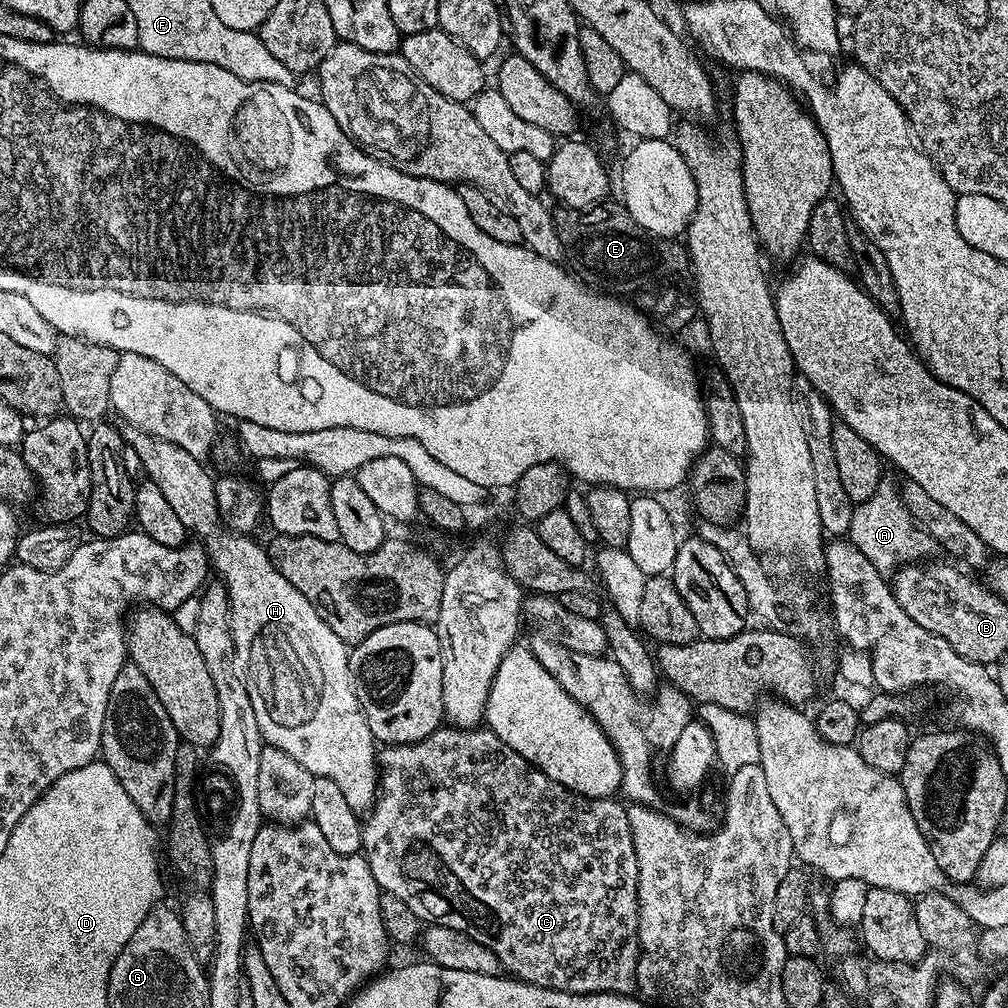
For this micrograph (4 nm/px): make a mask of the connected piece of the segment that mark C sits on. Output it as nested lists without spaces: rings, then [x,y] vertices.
[[[441,726],[441,727],[439,727],[439,728],[437,728],[437,729],[436,729],[436,731],[435,731],[435,732],[431,732],[431,733],[430,733],[430,734],[429,734],[429,735],[428,735],[428,736],[427,736],[427,737],[426,737],[426,738],[422,738],[422,739],[421,739],[421,740],[419,740],[419,741],[418,741],[418,742],[414,742],[414,743],[413,743],[413,744],[389,744],[389,745],[387,745],[387,746],[384,746],[384,747],[381,747],[381,748],[380,748],[380,749],[379,749],[379,752],[378,752],[378,767],[379,767],[379,770],[380,770],[380,783],[379,783],[379,785],[378,785],[378,795],[377,795],[377,798],[376,798],[376,803],[375,803],[375,804],[373,804],[373,805],[372,805],[372,807],[371,807],[371,809],[370,809],[370,811],[369,811],[369,812],[368,812],[368,813],[367,813],[367,815],[365,815],[365,816],[364,816],[364,817],[363,817],[363,820],[362,820],[362,842],[363,842],[363,843],[364,843],[364,847],[363,847],[363,849],[362,849],[362,852],[363,852],[363,855],[364,855],[364,856],[365,856],[365,857],[366,857],[366,859],[367,859],[367,862],[368,862],[368,865],[369,865],[369,866],[370,866],[370,870],[371,870],[371,871],[372,871],[372,873],[373,873],[373,874],[374,874],[374,878],[375,878],[375,879],[376,879],[376,881],[377,881],[377,882],[378,882],[378,886],[379,886],[379,887],[380,887],[380,888],[381,888],[381,889],[382,889],[382,890],[383,890],[383,891],[384,891],[384,892],[385,892],[385,893],[388,893],[388,894],[391,894],[391,895],[393,895],[393,896],[397,896],[397,897],[398,897],[398,898],[402,898],[402,902],[406,902],[406,903],[407,903],[407,904],[408,904],[408,905],[409,905],[409,906],[410,906],[410,910],[411,910],[411,911],[412,911],[412,913],[414,913],[414,914],[415,914],[415,916],[416,916],[416,917],[417,917],[417,918],[418,918],[418,919],[420,919],[420,921],[421,921],[421,922],[424,922],[424,921],[428,921],[428,922],[431,922],[431,923],[432,923],[432,924],[433,924],[433,925],[440,925],[440,926],[442,926],[442,927],[446,927],[446,928],[453,928],[453,929],[454,929],[454,930],[462,930],[462,931],[463,931],[463,932],[465,932],[465,934],[467,934],[467,935],[468,935],[468,936],[469,936],[469,937],[470,937],[470,938],[474,938],[474,942],[482,942],[482,946],[486,946],[486,947],[487,947],[487,948],[489,948],[489,949],[490,949],[490,950],[494,950],[494,954],[495,954],[495,955],[496,955],[496,956],[497,956],[497,958],[499,958],[499,959],[500,959],[500,966],[501,966],[501,969],[503,969],[503,971],[504,971],[504,972],[505,972],[505,973],[508,973],[508,974],[511,974],[511,975],[512,975],[512,976],[513,976],[513,977],[515,977],[515,979],[518,979],[518,980],[525,980],[525,981],[526,981],[526,983],[527,983],[527,984],[533,984],[533,985],[534,985],[534,986],[542,986],[542,987],[543,987],[543,988],[557,988],[557,989],[558,989],[558,990],[562,990],[562,991],[563,991],[563,992],[569,992],[569,993],[570,993],[570,994],[594,994],[594,993],[595,993],[595,992],[616,992],[616,993],[618,993],[618,994],[619,994],[619,996],[627,996],[627,995],[629,995],[629,994],[632,994],[632,993],[635,993],[635,992],[636,992],[636,991],[637,991],[637,986],[636,986],[636,971],[637,971],[637,970],[638,970],[638,962],[639,962],[639,961],[640,961],[640,935],[639,935],[639,934],[638,934],[638,918],[639,918],[639,917],[640,917],[640,907],[639,907],[639,906],[638,906],[638,870],[639,870],[639,869],[640,869],[640,867],[639,867],[639,866],[638,866],[638,854],[634,854],[634,838],[633,838],[633,837],[632,837],[632,835],[631,835],[631,834],[630,834],[630,818],[629,818],[629,817],[628,817],[628,810],[627,810],[627,807],[625,807],[625,805],[624,805],[624,804],[623,804],[623,803],[622,803],[622,804],[621,804],[621,805],[620,805],[620,804],[619,804],[619,802],[618,802],[618,801],[619,801],[619,799],[616,799],[616,798],[609,798],[609,799],[607,799],[607,800],[592,800],[592,799],[590,799],[590,798],[589,798],[589,796],[583,796],[583,795],[582,795],[582,794],[578,794],[578,793],[577,793],[577,792],[571,792],[571,791],[570,791],[570,790],[569,790],[569,789],[568,789],[568,788],[567,788],[567,787],[566,787],[566,786],[562,786],[562,785],[561,785],[561,784],[559,784],[559,783],[558,783],[558,782],[554,782],[554,781],[553,781],[553,780],[551,780],[551,779],[550,779],[550,777],[548,777],[548,775],[546,775],[546,773],[544,773],[544,772],[540,772],[540,771],[539,771],[539,770],[537,770],[537,769],[536,769],[536,767],[535,767],[535,766],[534,766],[534,765],[533,765],[533,764],[529,764],[529,763],[528,763],[528,760],[527,760],[527,759],[526,759],[526,758],[522,758],[522,757],[521,757],[521,756],[519,756],[519,754],[517,754],[517,752],[516,752],[516,751],[514,751],[514,750],[513,750],[513,748],[511,748],[511,747],[510,747],[510,746],[506,746],[506,742],[502,742],[502,738],[498,738],[498,734],[494,734],[494,733],[493,733],[493,732],[492,732],[492,731],[490,731],[490,730],[489,730],[489,729],[488,729],[488,728],[487,728],[487,727],[484,727],[484,726],[480,726],[480,727],[475,727],[475,728],[455,728],[455,727],[453,727],[453,726]]]

